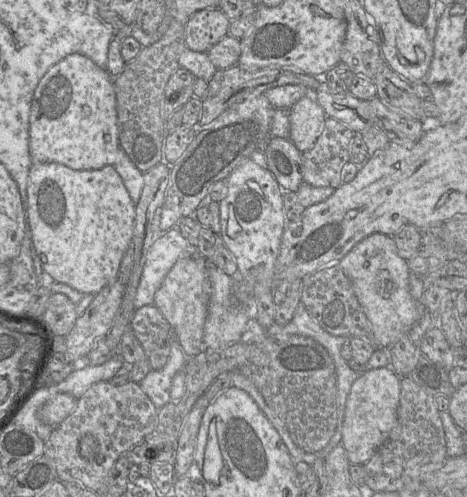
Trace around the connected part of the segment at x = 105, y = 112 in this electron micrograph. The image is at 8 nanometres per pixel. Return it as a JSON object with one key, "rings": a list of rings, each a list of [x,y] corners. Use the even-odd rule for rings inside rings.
{"rings":[[[73,53],[51,66],[35,88],[29,116],[32,164],[58,163],[73,170],[94,170],[118,161],[119,140],[113,77],[90,58]]]}

